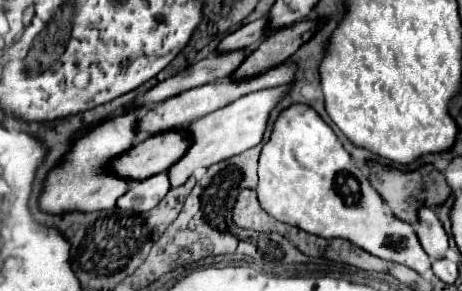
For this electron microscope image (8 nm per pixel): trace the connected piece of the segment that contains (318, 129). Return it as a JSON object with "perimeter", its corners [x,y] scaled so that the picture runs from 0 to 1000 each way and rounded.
{"perimeter":[[[634,354],[630,368],[613,375],[604,388],[604,402],[591,430],[587,478],[569,498],[569,519],[561,540],[556,677],[561,677],[565,711],[600,759],[639,773],[665,801],[677,801],[677,808],[690,808],[703,821],[747,814],[760,835],[777,842],[781,856],[799,863],[803,876],[816,876],[825,890],[838,890],[851,904],[868,904],[911,945],[933,924],[933,883],[924,883],[924,869],[907,842],[898,787],[885,766],[877,766],[833,725],[829,684],[799,636],[799,615],[781,595],[781,581],[773,581],[760,560],[760,533],[747,519],[734,471],[695,409],[695,395],[660,354]]]}

